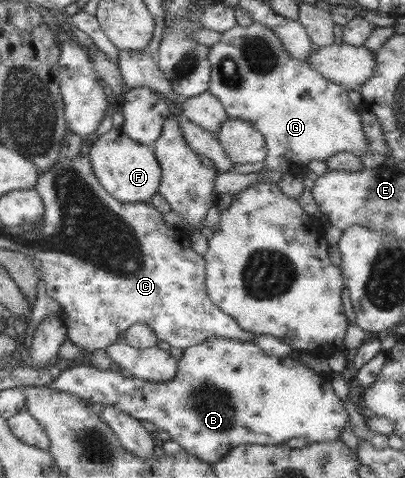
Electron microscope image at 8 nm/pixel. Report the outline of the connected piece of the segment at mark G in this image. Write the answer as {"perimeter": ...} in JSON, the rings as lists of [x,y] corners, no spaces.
{"perimeter":[[[258,21],[246,27],[236,25],[222,32],[222,39],[208,48],[208,60],[212,66],[209,92],[222,102],[230,118],[250,122],[264,136],[267,147],[265,164],[269,169],[304,176],[310,171],[310,161],[326,161],[328,157],[342,151],[358,157],[364,153],[372,155],[368,146],[370,141],[362,128],[362,110],[348,98],[349,91],[320,75],[306,61],[293,58],[272,29]]]}

